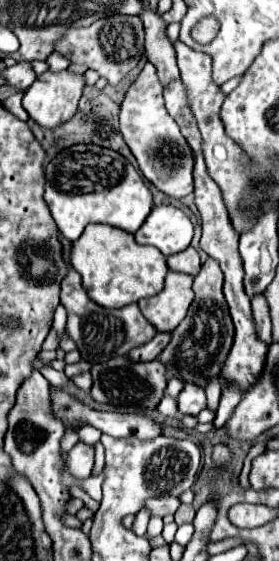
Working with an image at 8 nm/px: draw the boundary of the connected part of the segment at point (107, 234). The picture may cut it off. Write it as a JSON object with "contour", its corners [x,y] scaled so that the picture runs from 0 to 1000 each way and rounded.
{"contour":[[[312,403],[290,424],[254,435],[247,467],[290,488],[319,531],[369,549],[441,549],[505,531],[570,524],[606,481],[591,456],[563,442],[505,439],[484,431],[477,417],[412,410],[405,403]]]}

